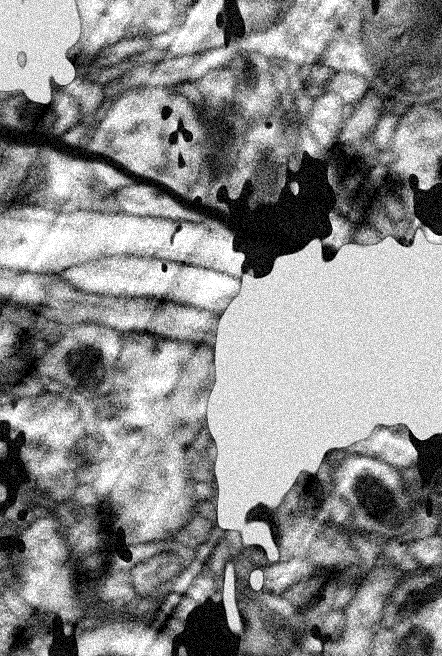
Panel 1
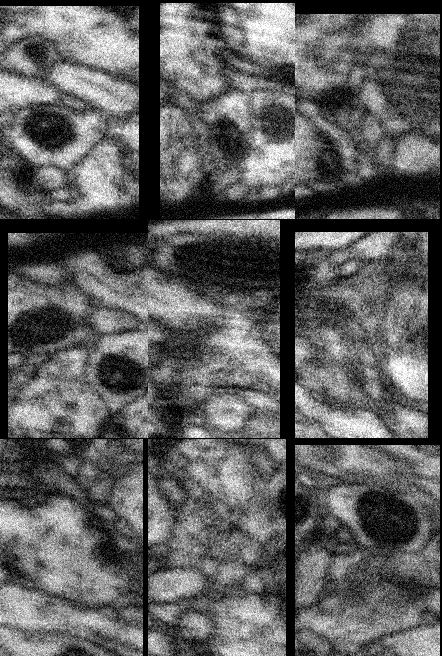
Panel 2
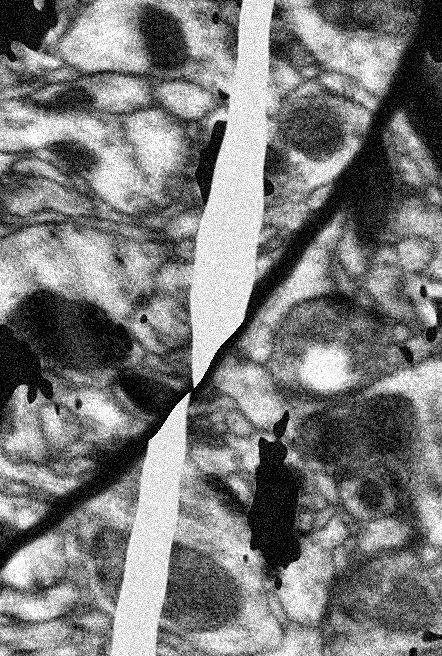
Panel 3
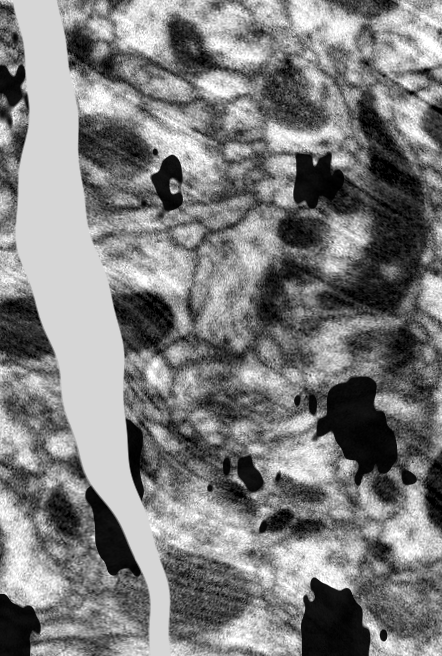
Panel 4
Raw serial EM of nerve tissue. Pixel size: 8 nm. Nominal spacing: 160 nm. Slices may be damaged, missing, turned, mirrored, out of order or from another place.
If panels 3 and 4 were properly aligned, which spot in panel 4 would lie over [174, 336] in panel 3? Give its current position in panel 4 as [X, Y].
[204, 311]

